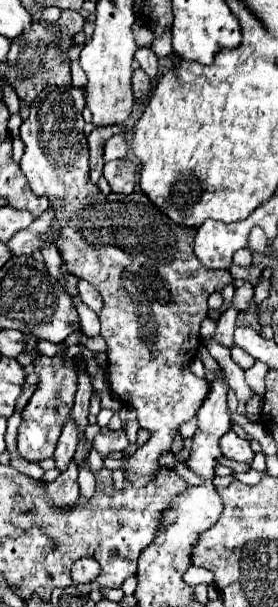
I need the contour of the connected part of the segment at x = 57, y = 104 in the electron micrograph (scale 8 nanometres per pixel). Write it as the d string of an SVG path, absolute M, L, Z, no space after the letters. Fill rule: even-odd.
M48 85L40 91L36 101L30 103L30 117L20 125L20 139L24 141L20 167L32 191L36 195L46 195L50 205L56 209L56 217L62 225L60 235L56 237L56 247L68 265L68 271L74 277L86 279L102 295L104 307L100 311L100 335L108 345L110 389L124 405L138 411L140 427L150 431L150 439L144 447L138 447L138 451L126 459L126 465L122 467L124 475L134 485L142 487L160 469L156 463L158 455L170 449L180 425L196 415L196 409L208 393L208 381L194 377L188 365L196 357L200 346L200 323L208 313L206 299L210 293L222 291L232 281L232 275L228 271L204 269L192 249L192 237L196 231L192 227L176 225L170 217L156 209L156 205L152 205L142 191L134 191L130 195L102 195L100 189L92 185L88 177L88 139L84 135L82 119L84 105L86 97L76 87Z

